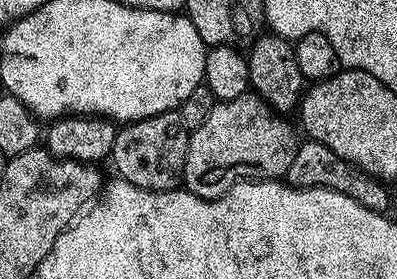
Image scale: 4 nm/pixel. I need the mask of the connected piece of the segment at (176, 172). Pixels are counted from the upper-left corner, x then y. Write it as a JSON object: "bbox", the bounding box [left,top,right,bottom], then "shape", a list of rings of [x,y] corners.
{"bbox":[110,110,190,190],"shape":[[[167,110],[158,116],[129,122],[116,131],[110,166],[123,181],[147,190],[175,190],[181,185],[188,151],[190,131],[184,127],[176,110]]]}

